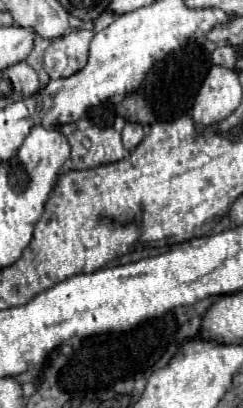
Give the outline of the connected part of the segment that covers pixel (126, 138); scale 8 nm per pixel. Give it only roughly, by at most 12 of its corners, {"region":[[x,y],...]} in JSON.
{"region":[[125,123],[123,147],[135,149],[145,137],[139,123]]}

